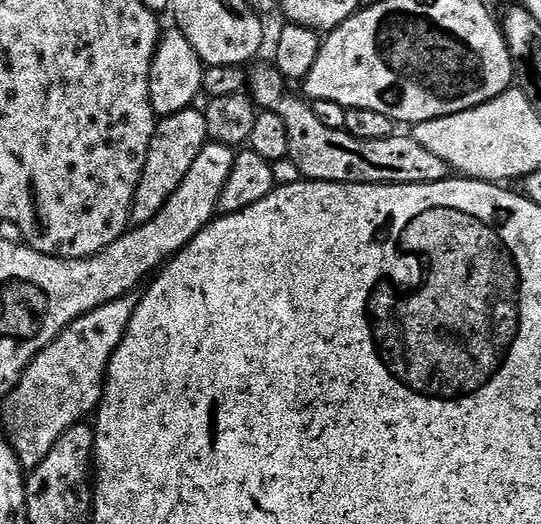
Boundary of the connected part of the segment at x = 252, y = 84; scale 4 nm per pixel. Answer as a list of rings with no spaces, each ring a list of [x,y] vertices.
[[[275,65],[255,66],[251,67],[253,70],[247,71],[247,93],[261,111],[269,110],[282,116],[288,129],[291,161],[296,161],[296,166],[304,173],[301,175],[305,179],[314,182],[349,182],[350,184],[366,184],[367,186],[409,186],[410,184],[434,184],[435,182],[444,182],[449,178],[450,167],[446,164],[446,160],[434,156],[434,152],[428,151],[427,148],[422,148],[419,137],[355,138],[354,135],[348,134],[347,129],[326,128],[326,124],[322,124],[322,120],[318,120],[311,105],[303,97],[300,99],[288,94],[286,79],[279,73]]]

